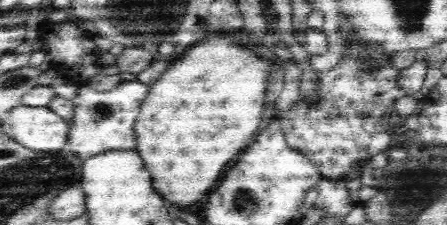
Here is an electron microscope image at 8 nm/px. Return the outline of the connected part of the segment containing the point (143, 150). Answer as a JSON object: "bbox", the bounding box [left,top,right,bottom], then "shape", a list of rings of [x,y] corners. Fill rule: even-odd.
{"bbox":[134,35,272,207],"shape":[[[234,35],[200,41],[176,59],[164,75],[149,85],[150,93],[142,102],[134,131],[138,137],[136,151],[148,165],[154,189],[168,201],[180,207],[194,205],[210,193],[222,171],[234,161],[257,136],[265,108],[266,87],[272,73],[272,63],[260,53],[246,49]]]}

